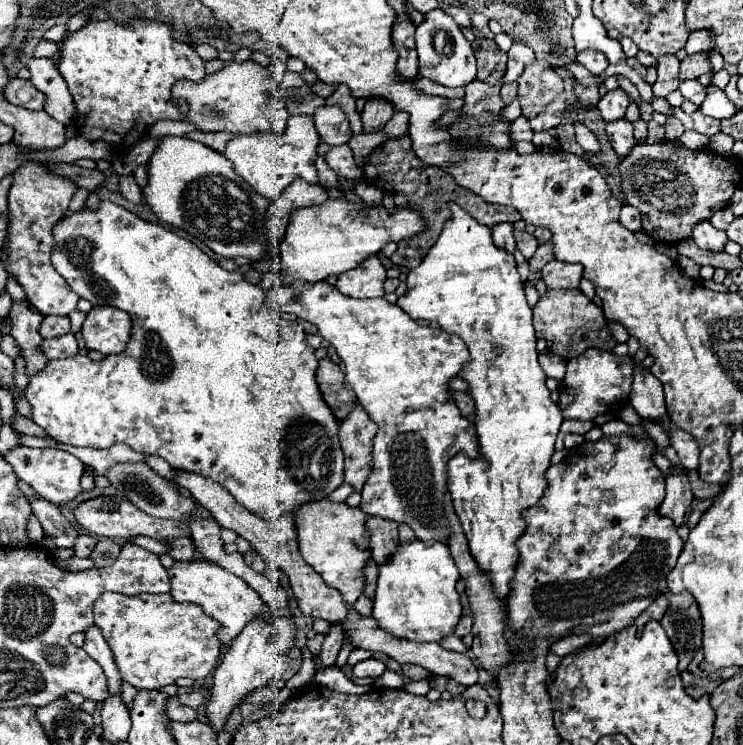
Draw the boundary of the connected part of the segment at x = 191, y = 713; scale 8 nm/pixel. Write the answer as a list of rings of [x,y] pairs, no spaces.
[[[171,696],[169,702],[167,702],[167,714],[175,722],[193,722],[193,720],[197,720],[197,710],[179,704],[175,696]]]

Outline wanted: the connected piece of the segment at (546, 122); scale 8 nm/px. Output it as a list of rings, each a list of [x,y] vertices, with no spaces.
[[[543,60],[533,62],[525,68],[525,72],[517,80],[519,84],[519,100],[523,114],[529,118],[529,126],[533,132],[549,132],[561,124],[561,118],[567,110],[567,100],[563,92],[563,78]]]

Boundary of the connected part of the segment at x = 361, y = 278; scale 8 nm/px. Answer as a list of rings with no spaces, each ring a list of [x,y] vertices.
[[[377,256],[365,258],[355,270],[347,270],[347,274],[339,274],[337,288],[353,298],[377,298],[385,296],[385,266]]]

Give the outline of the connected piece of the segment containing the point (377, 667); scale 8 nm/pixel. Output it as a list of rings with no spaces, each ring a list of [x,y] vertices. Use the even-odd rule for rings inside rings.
[[[375,658],[363,660],[363,662],[353,666],[355,678],[379,678],[383,672],[385,672],[385,664],[381,660],[375,660]]]

